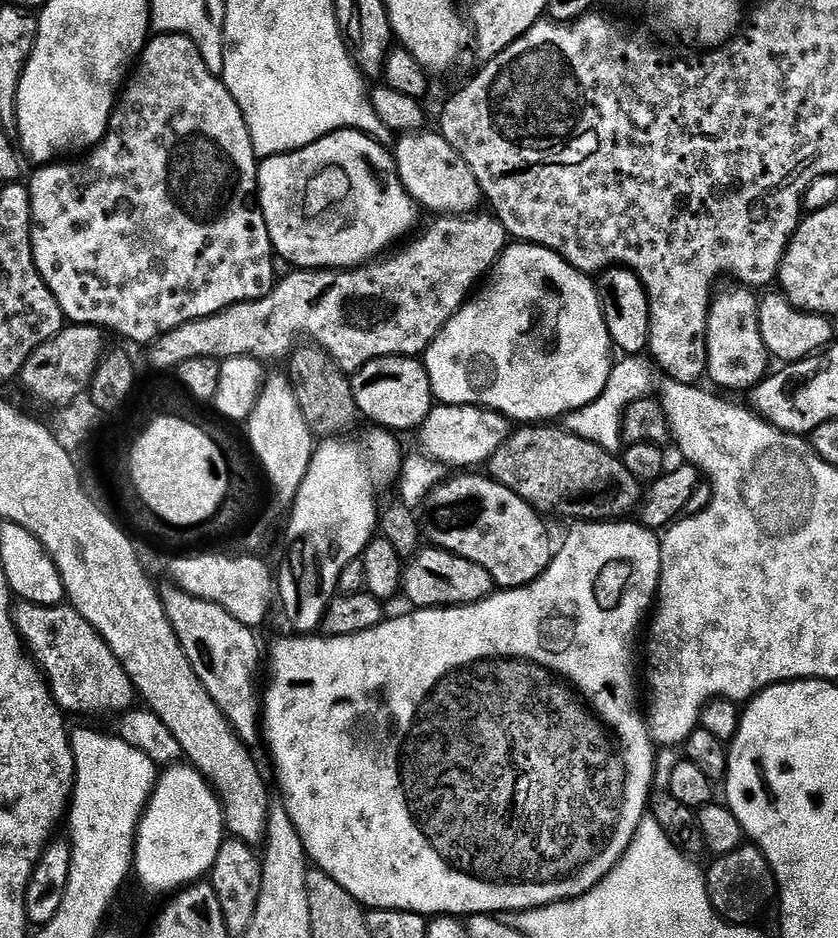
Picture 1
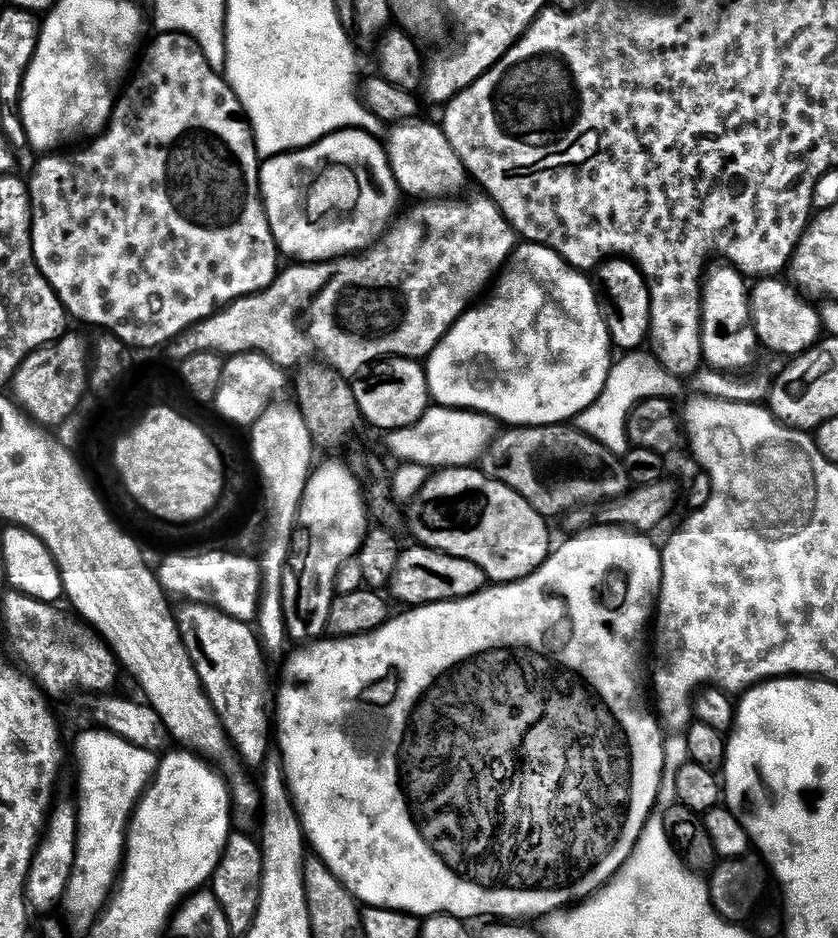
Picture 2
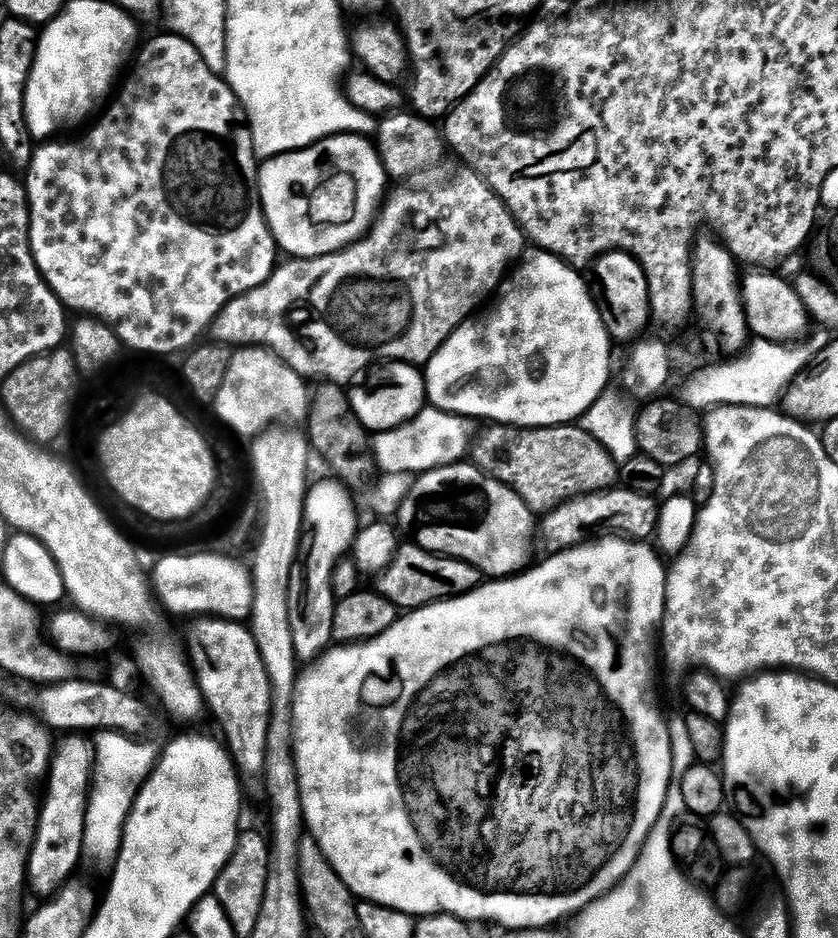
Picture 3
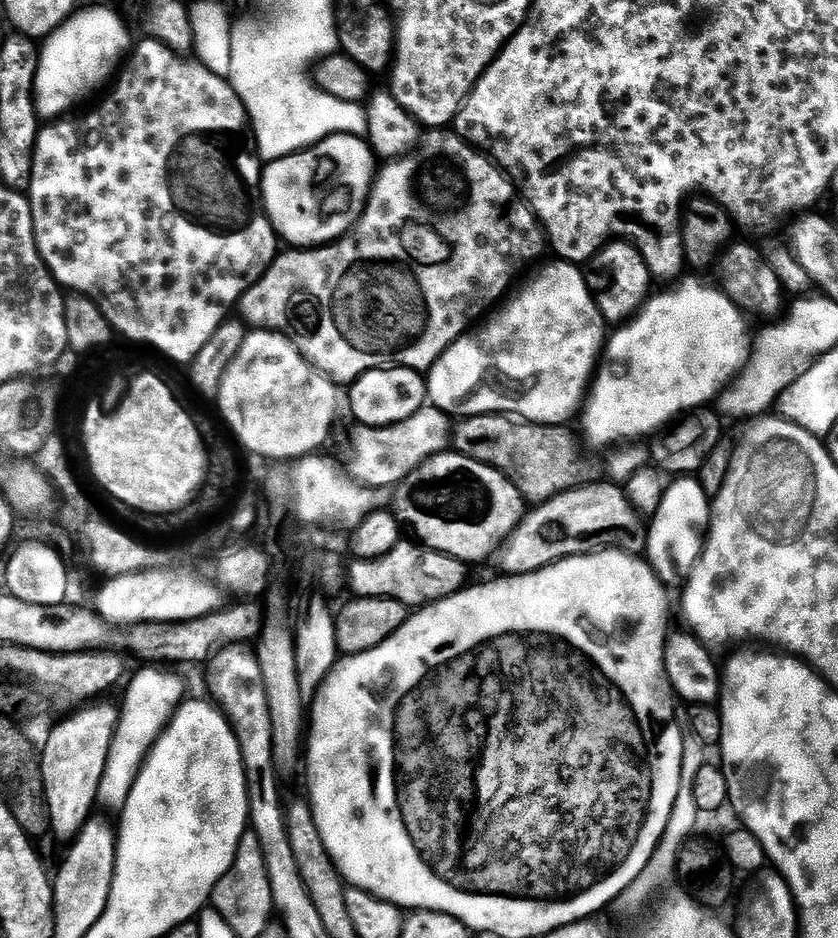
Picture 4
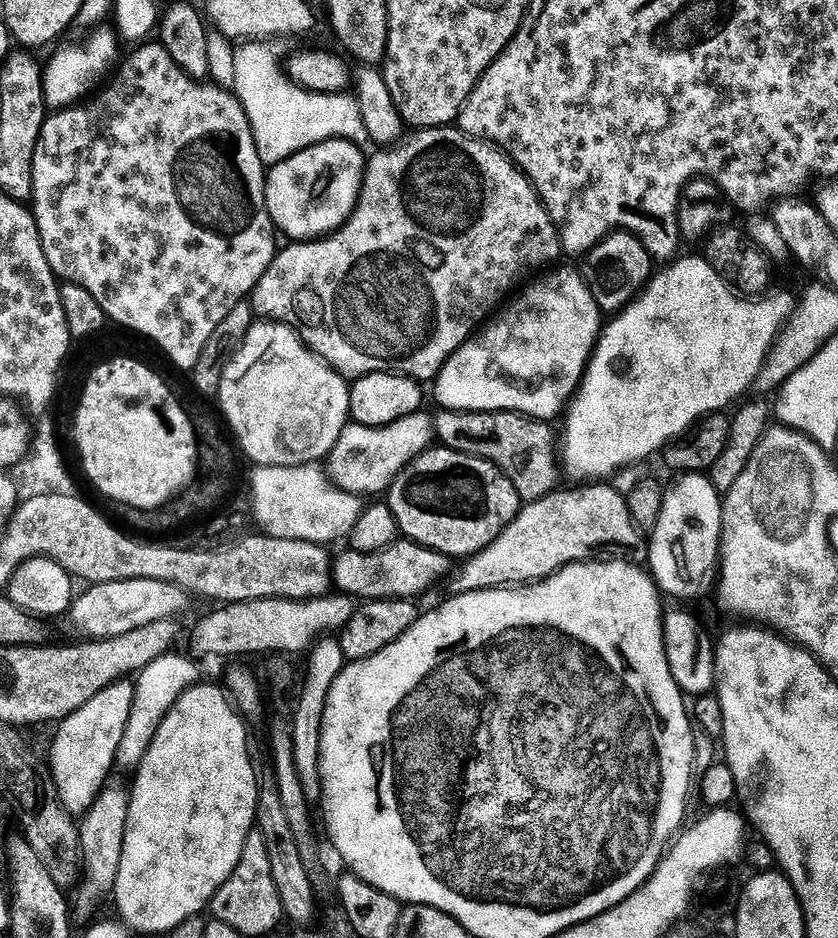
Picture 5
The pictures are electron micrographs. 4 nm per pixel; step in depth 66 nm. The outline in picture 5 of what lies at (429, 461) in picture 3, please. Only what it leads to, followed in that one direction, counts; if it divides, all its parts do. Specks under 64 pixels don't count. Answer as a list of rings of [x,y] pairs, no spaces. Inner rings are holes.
[[[411,412],[392,424],[383,424],[380,428],[349,423],[342,430],[334,450],[326,460],[326,472],[332,483],[342,491],[351,492],[361,498],[376,498],[379,497],[376,496],[379,492],[380,495],[387,493],[398,473],[433,447],[434,420],[426,412]]]

